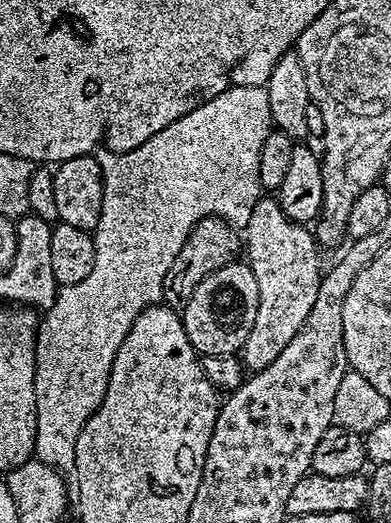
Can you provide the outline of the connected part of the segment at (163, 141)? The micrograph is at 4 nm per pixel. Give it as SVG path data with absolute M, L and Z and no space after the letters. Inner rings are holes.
M240 84L228 87L214 98L202 102L190 114L182 114L178 122L170 122L166 130L158 130L154 138L142 142L134 150L112 152L101 147L95 153L102 174L102 214L98 218L92 241L94 266L82 282L63 285L56 300L43 313L36 333L36 451L35 459L61 474L76 467L78 434L86 422L102 406L114 354L122 346L122 338L134 324L134 318L151 304L164 299L162 286L170 262L178 258L182 242L199 220L206 216L220 216L237 229L247 229L250 214L262 198L258 178L258 154L262 142L274 125L270 114L270 98L263 87Z

